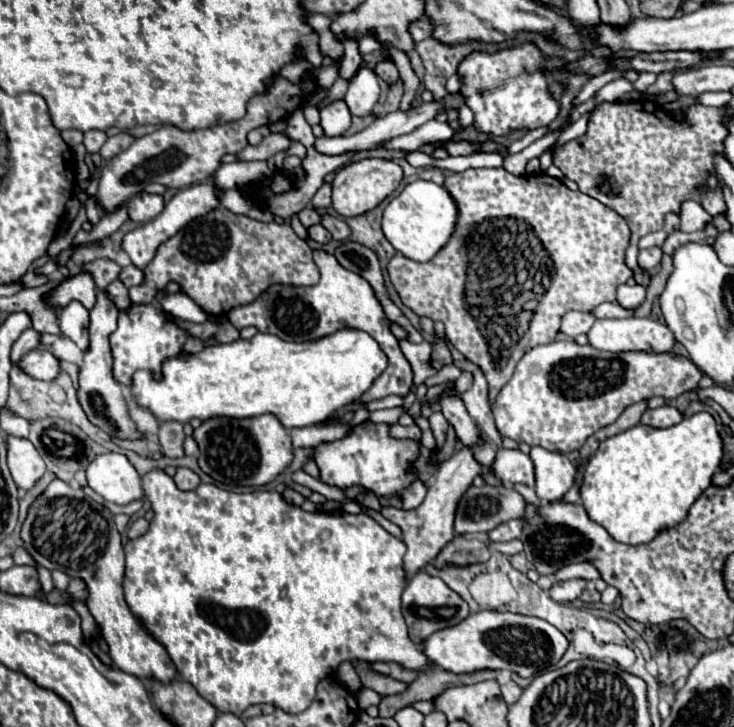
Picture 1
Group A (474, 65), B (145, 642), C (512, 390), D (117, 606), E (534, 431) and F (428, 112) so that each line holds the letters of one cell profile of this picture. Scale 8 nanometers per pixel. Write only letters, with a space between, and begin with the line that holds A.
A
B D
C E
F

